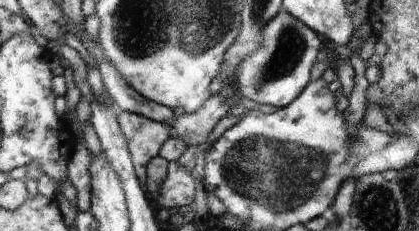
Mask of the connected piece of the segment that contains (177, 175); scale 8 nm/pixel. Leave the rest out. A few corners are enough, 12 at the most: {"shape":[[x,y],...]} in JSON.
{"shape":[[171,162],[156,208],[191,205],[195,181]]}

